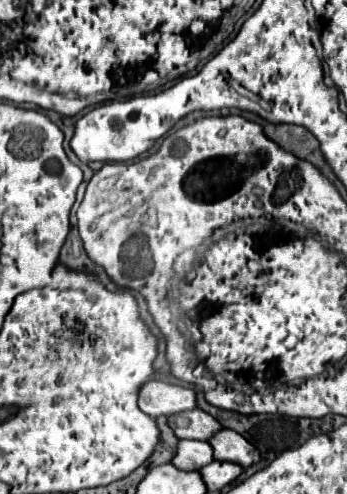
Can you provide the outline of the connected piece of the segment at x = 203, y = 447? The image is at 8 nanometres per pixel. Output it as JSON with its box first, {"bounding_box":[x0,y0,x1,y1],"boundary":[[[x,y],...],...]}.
{"bounding_box":[173,441,213,471],"boundary":[[[179,441],[173,465],[183,471],[195,471],[197,467],[181,467],[181,463],[211,463],[213,447],[207,441]]]}

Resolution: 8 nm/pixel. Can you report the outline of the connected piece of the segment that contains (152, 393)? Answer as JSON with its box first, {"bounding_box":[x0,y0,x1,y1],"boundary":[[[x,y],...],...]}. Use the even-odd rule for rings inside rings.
{"bounding_box":[139,381,197,417],"boundary":[[[151,381],[143,385],[139,393],[139,409],[153,417],[159,417],[159,415],[169,417],[181,411],[191,411],[195,407],[197,407],[195,391],[181,385]]]}

